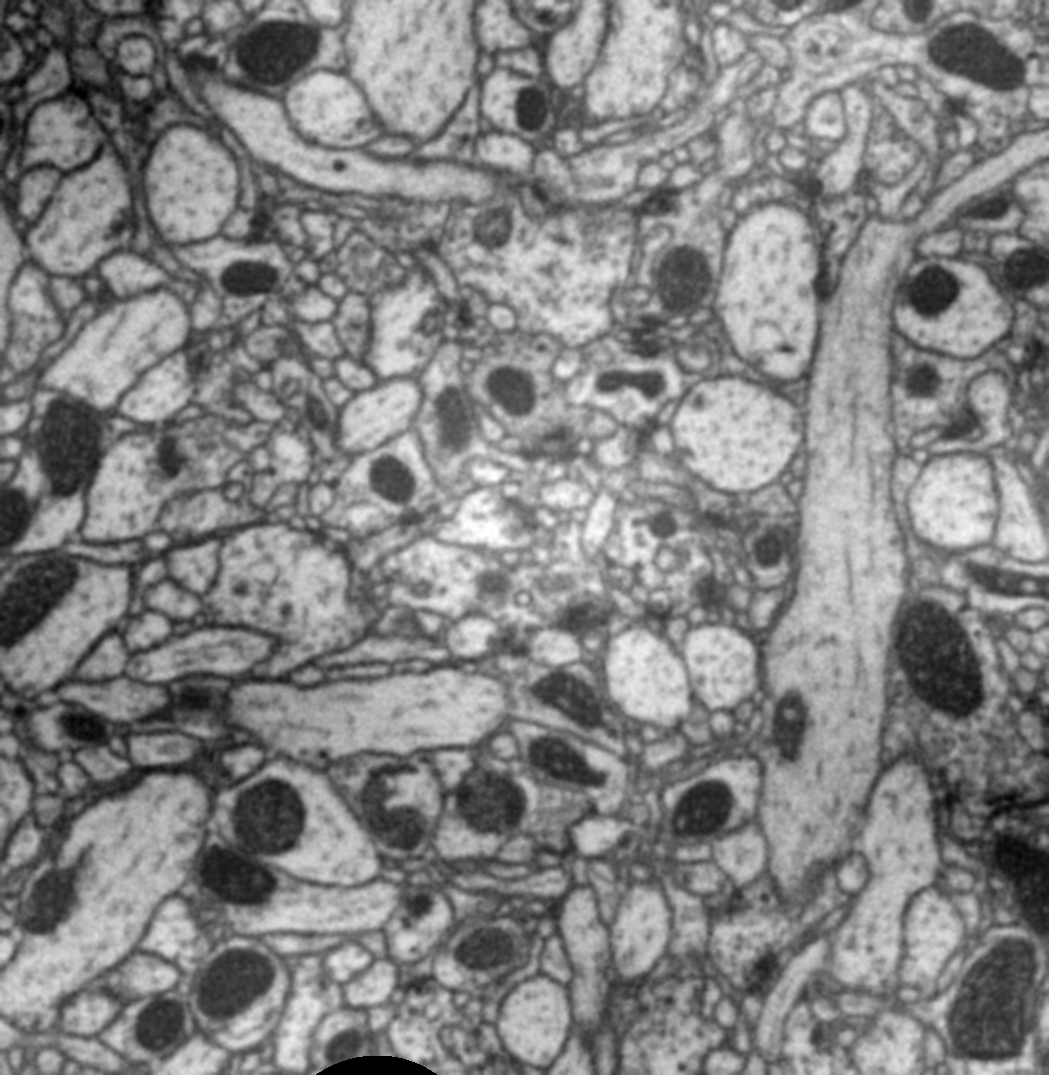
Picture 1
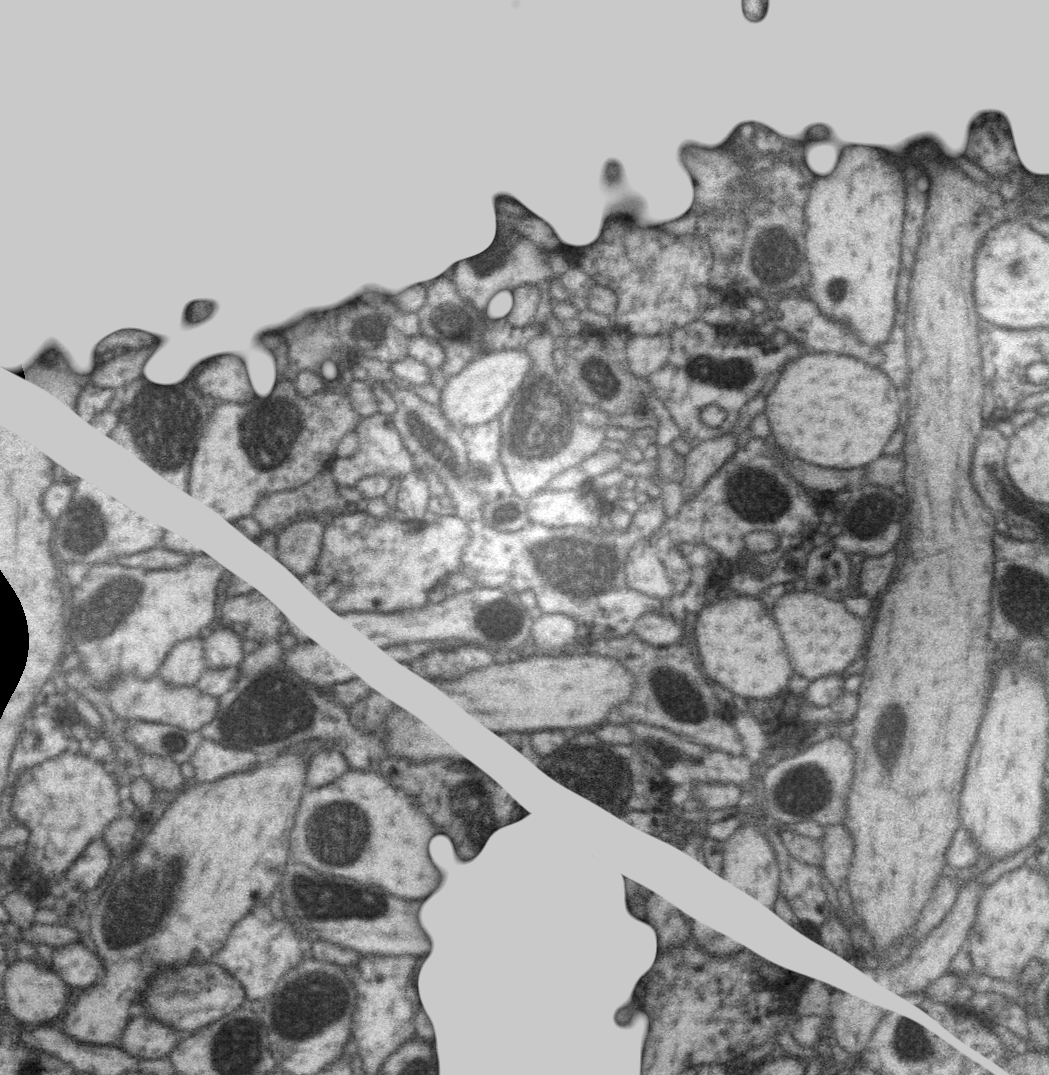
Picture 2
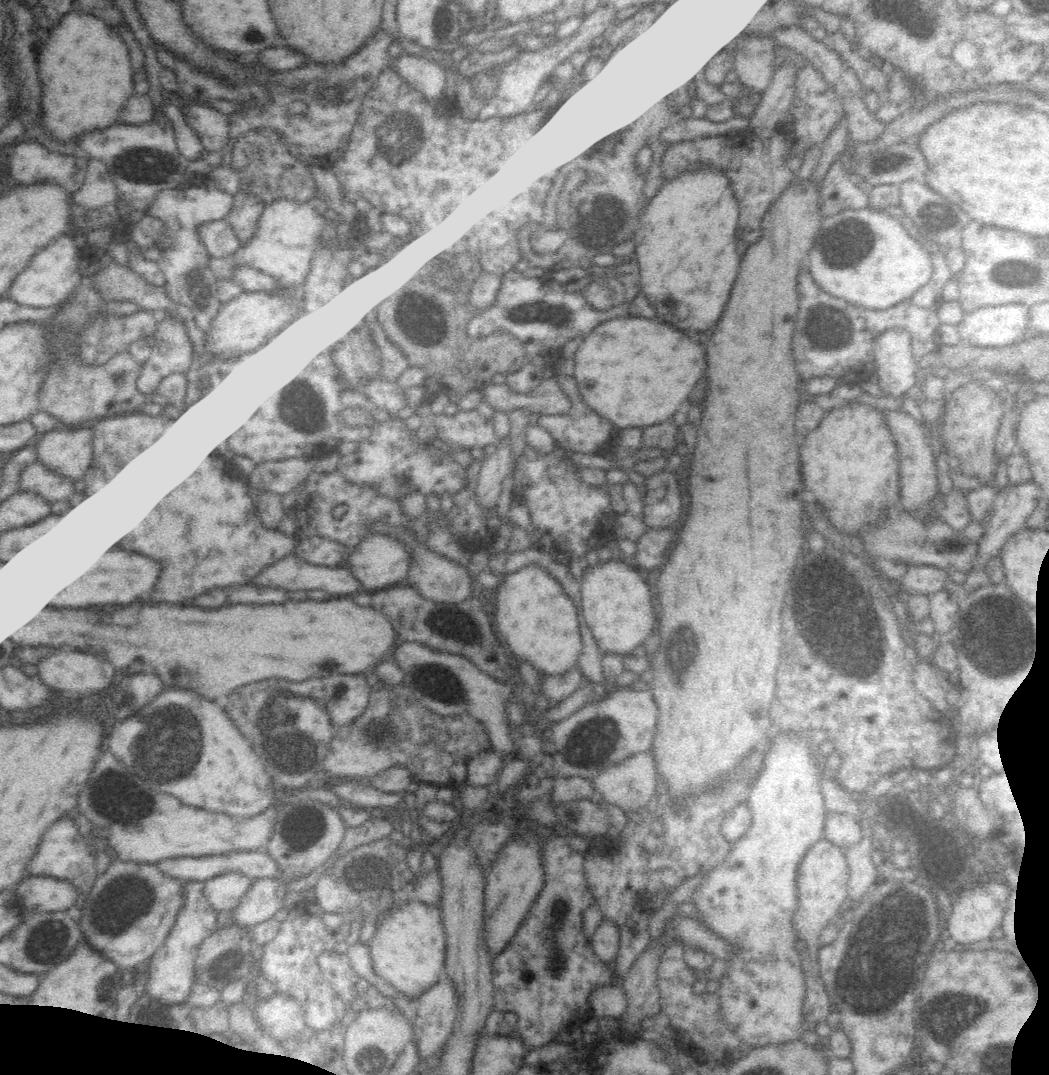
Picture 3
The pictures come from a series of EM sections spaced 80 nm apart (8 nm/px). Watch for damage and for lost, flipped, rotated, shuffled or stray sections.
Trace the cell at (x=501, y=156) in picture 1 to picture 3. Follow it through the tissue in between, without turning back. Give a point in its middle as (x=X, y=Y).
(x=424, y=75)

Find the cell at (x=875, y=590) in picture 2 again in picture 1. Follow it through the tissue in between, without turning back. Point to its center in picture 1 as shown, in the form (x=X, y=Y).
(x=762, y=612)

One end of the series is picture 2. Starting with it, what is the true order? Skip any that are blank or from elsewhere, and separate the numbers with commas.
2, 1, 3

